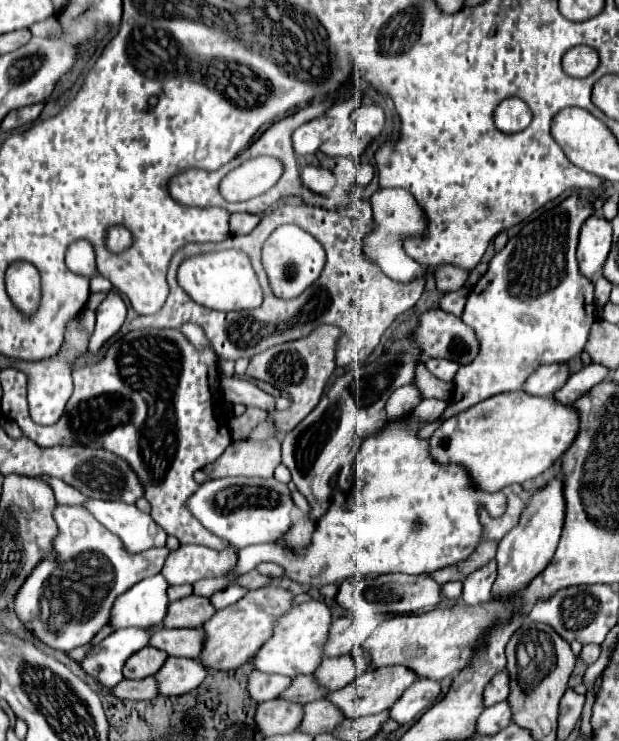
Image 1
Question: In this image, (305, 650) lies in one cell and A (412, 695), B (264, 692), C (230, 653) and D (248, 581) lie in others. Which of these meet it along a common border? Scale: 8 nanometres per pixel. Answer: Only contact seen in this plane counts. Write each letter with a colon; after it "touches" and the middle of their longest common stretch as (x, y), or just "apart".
A: apart
B: touches (275, 673)
C: touches (274, 627)
D: apart

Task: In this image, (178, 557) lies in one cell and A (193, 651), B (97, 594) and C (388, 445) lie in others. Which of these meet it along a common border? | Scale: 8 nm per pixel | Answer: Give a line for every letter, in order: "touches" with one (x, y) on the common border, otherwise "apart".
A: apart
B: touches (164, 561)
C: touches (234, 565)

